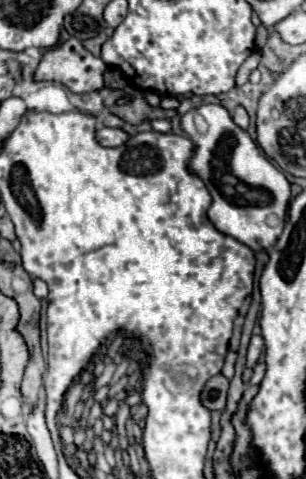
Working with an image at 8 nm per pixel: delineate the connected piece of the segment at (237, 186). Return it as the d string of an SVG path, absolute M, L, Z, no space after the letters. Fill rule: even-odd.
M204 104L188 110L180 116L180 128L194 144L188 170L196 174L212 194L212 206L208 208L212 224L252 250L270 248L286 220L290 202L290 182L286 176L264 158L248 130L236 126L222 104Z

